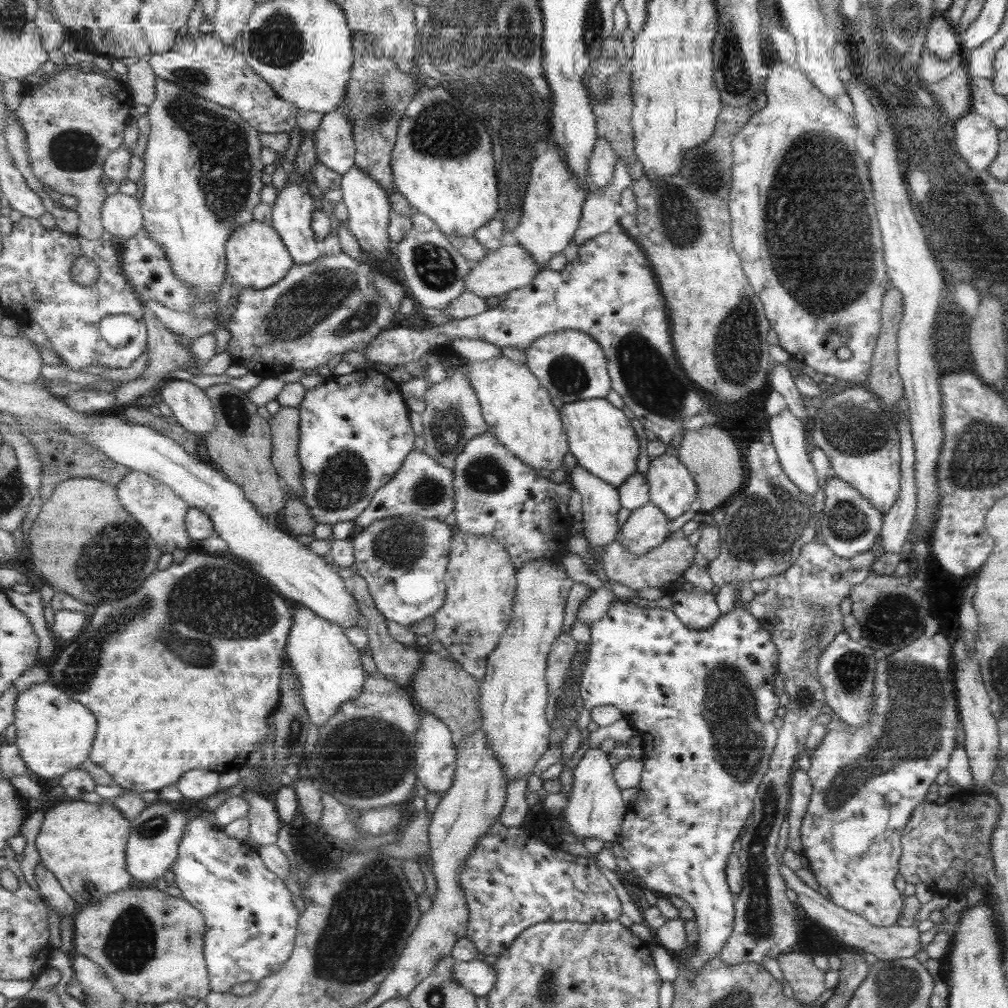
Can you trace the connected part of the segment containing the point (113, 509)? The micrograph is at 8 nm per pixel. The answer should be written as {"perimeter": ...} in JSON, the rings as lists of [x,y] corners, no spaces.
{"perimeter":[[[71,477],[59,483],[51,498],[43,500],[42,510],[31,524],[29,538],[32,564],[43,578],[54,590],[89,604],[119,600],[133,594],[133,590],[141,588],[157,570],[157,562],[164,553],[149,531],[124,508],[117,487],[96,479]]]}

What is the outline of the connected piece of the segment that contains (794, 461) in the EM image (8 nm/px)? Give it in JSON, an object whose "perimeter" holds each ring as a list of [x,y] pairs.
{"perimeter":[[[787,409],[768,416],[766,429],[770,432],[771,446],[775,450],[777,462],[791,484],[805,496],[813,498],[817,478],[809,462],[809,443],[803,435],[801,421]]]}

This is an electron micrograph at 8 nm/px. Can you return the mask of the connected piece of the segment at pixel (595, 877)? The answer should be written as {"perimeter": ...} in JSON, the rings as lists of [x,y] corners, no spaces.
{"perimeter":[[[544,813],[543,819],[538,824],[528,826],[519,825],[505,827],[497,821],[488,835],[484,836],[478,847],[468,858],[462,870],[461,882],[468,900],[470,919],[467,927],[467,935],[477,946],[479,953],[484,955],[499,956],[509,950],[513,942],[519,936],[535,924],[545,922],[577,921],[585,924],[603,923],[605,921],[619,920],[623,916],[621,900],[617,898],[615,888],[599,870],[597,862],[591,858],[573,856],[569,852],[563,852],[559,846],[551,848],[551,854],[545,854],[551,846],[555,846],[555,840],[551,840],[543,831],[544,822],[549,821]]]}

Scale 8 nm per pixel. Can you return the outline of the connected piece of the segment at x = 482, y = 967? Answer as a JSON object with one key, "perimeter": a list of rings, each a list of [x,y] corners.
{"perimeter":[[[483,960],[458,961],[455,964],[452,977],[478,998],[481,996],[488,997],[493,992],[498,979],[494,966],[489,966]]]}

